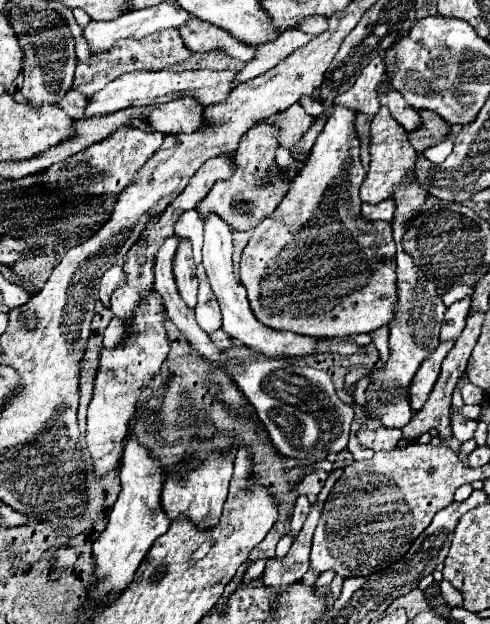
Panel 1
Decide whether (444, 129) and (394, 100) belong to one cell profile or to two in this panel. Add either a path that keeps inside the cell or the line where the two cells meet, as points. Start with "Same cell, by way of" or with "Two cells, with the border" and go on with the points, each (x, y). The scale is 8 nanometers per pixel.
Two cells, with the border (409, 133), (412, 133), (414, 130), (420, 129), (420, 126), (423, 125), (423, 119), (421, 119), (420, 111)

